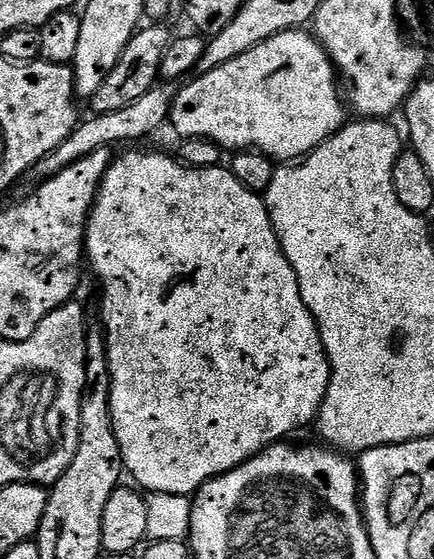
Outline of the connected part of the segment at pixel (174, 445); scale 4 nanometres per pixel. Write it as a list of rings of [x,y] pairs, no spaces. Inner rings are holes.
[[[132,148],[129,154],[124,154],[113,161],[112,167],[106,172],[106,176],[100,185],[100,191],[96,194],[96,203],[92,205],[92,213],[88,216],[88,233],[86,235],[86,258],[90,263],[90,270],[97,274],[104,281],[104,323],[102,329],[106,335],[108,344],[108,367],[112,377],[112,387],[110,388],[110,412],[112,413],[112,426],[116,430],[116,439],[120,455],[124,461],[125,471],[130,475],[131,481],[135,483],[141,491],[156,493],[174,493],[185,494],[187,496],[195,495],[197,490],[202,489],[212,478],[222,476],[234,468],[238,468],[246,460],[250,460],[255,454],[261,452],[268,446],[274,446],[277,442],[283,442],[289,436],[291,430],[296,430],[299,426],[315,423],[319,413],[320,406],[326,396],[326,388],[330,384],[332,369],[328,363],[328,357],[324,351],[324,345],[320,339],[320,333],[316,327],[314,316],[306,308],[306,304],[300,295],[298,288],[298,276],[294,276],[294,268],[290,268],[290,260],[286,260],[284,251],[280,248],[280,237],[274,232],[272,221],[268,215],[268,209],[264,203],[263,197],[255,194],[242,180],[238,180],[232,175],[231,169],[219,166],[185,166],[183,161],[171,158],[168,154],[143,154],[142,151]]]

